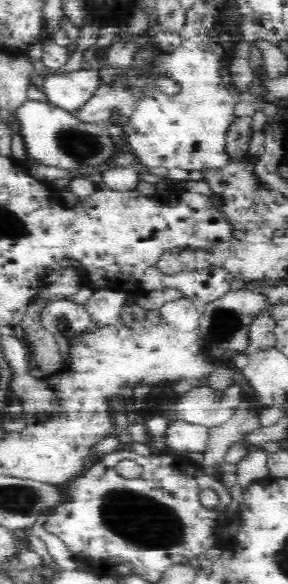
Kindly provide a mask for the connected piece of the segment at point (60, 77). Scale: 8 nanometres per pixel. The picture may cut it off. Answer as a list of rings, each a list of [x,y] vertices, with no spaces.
[[[92,64],[72,72],[48,73],[36,82],[52,105],[74,111],[87,102],[104,78],[99,67]]]

